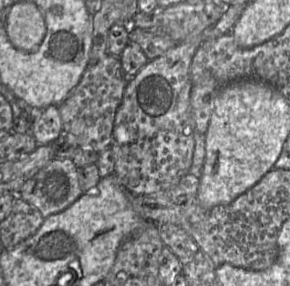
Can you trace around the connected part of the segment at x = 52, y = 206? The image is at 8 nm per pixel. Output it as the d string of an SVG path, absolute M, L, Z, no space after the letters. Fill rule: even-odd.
M53 158L23 184L17 195L46 218L68 208L82 193L72 158Z

